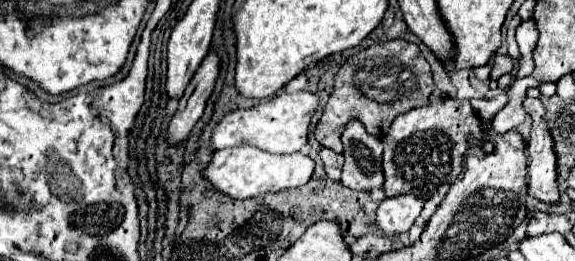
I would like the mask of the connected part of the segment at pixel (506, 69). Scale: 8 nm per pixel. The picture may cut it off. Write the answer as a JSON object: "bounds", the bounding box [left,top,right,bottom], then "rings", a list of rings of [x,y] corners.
{"bounds":[490,55,512,79],"rings":[[[496,55],[494,59],[492,59],[492,71],[490,71],[490,79],[492,79],[492,73],[496,75],[496,79],[500,79],[502,75],[498,75],[498,73],[510,73],[512,71],[512,59],[510,57],[504,57],[504,55]]]}

